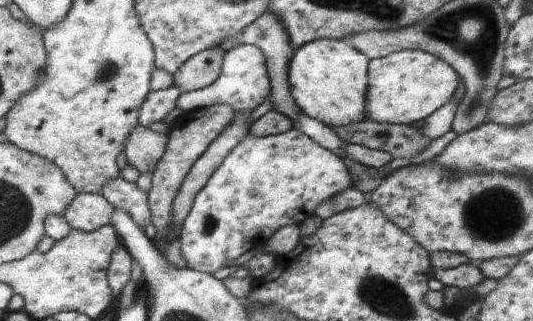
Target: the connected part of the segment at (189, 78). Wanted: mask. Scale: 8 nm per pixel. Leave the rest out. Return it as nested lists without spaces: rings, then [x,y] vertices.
[[[211,48],[190,57],[173,75],[175,87],[192,92],[210,86],[221,73],[225,54],[221,48]]]

